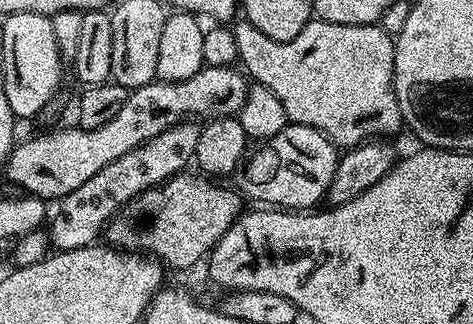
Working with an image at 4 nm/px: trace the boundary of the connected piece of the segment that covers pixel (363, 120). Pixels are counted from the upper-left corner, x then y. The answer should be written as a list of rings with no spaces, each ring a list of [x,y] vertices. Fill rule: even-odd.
[[[246,20],[233,21],[230,29],[234,32],[234,44],[238,44],[236,57],[239,65],[255,85],[270,88],[270,92],[274,92],[274,96],[282,100],[282,108],[286,108],[289,123],[313,126],[337,148],[351,148],[361,142],[392,136],[388,134],[396,134],[402,130],[404,117],[398,108],[394,88],[396,43],[393,35],[387,34],[383,26],[347,26],[313,20],[289,42],[275,42],[273,38],[266,36],[266,32],[258,32],[258,28],[254,28],[254,24]]]

